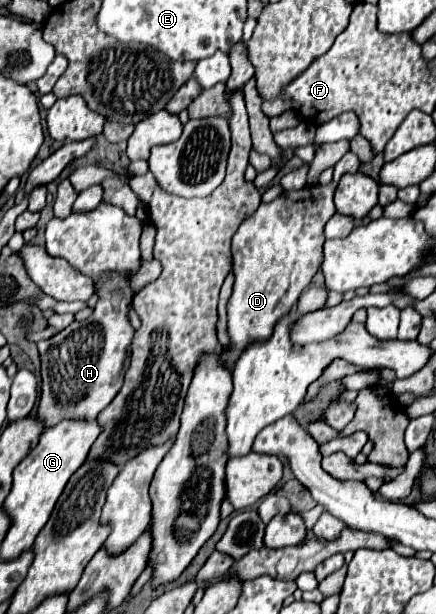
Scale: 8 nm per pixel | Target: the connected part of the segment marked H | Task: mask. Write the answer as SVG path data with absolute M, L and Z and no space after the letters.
M103 273L95 281L95 293L99 301L85 321L73 321L55 337L37 343L41 353L41 401L37 415L45 421L47 429L61 419L95 419L121 389L133 339L129 309L135 291L129 285L129 277Z

